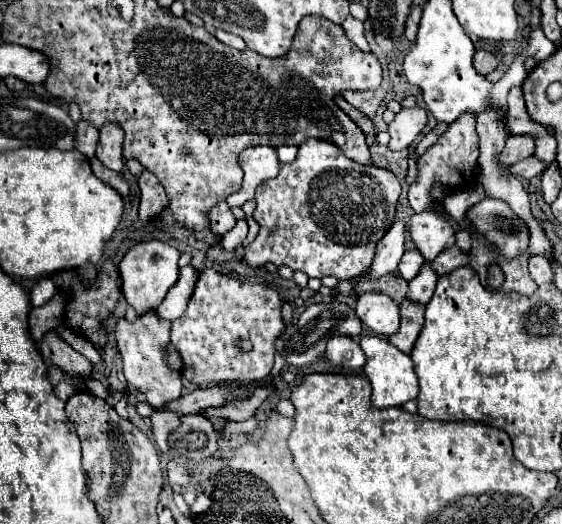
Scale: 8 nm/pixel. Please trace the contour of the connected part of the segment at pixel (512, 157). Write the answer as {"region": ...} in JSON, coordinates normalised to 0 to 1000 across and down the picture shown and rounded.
{"region":[[[907,258],[900,265],[900,281],[893,284],[893,292],[886,296],[886,311],[893,319],[907,319],[936,300],[943,300],[950,292],[950,265],[940,261],[940,258]]]}

